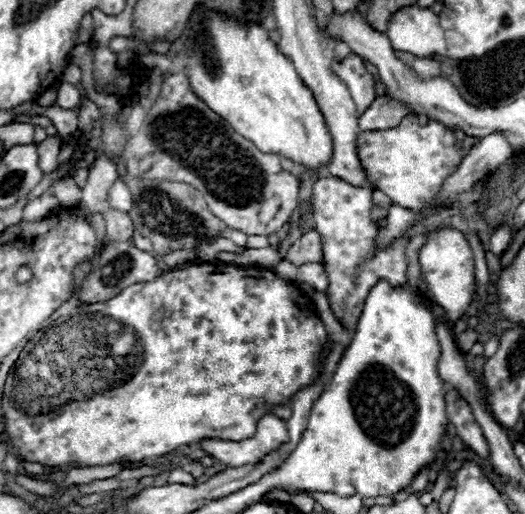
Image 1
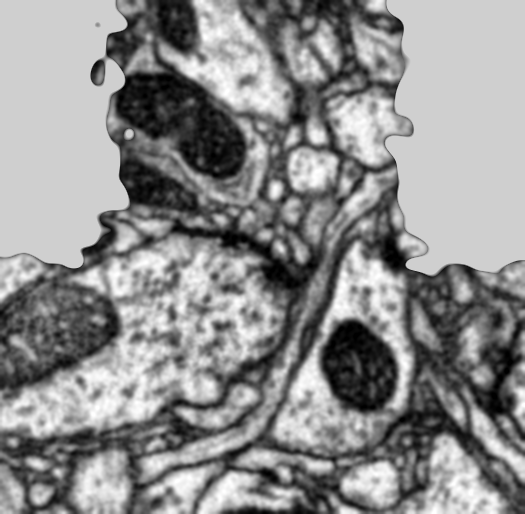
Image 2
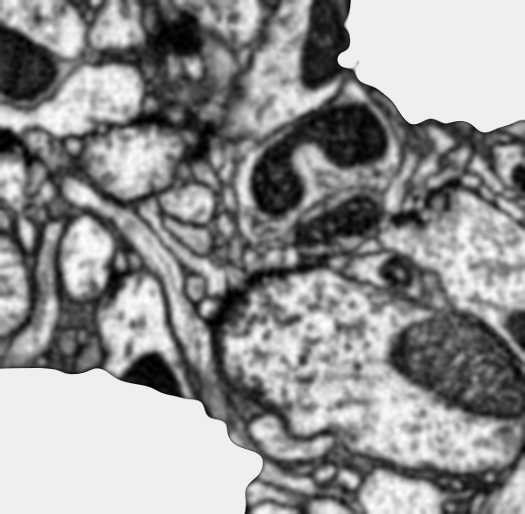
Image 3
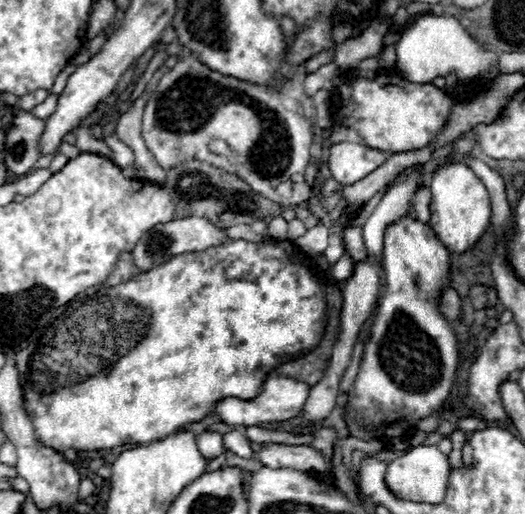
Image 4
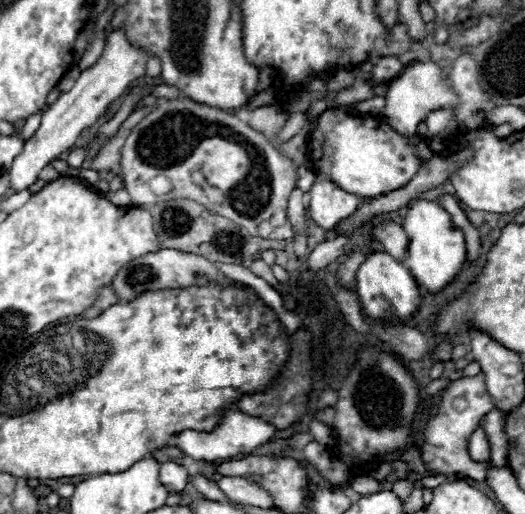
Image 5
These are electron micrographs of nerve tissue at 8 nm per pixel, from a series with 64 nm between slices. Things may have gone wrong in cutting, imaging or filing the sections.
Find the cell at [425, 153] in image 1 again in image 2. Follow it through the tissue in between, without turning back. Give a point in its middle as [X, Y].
[373, 127]

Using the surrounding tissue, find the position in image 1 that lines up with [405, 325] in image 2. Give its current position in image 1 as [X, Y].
[429, 361]

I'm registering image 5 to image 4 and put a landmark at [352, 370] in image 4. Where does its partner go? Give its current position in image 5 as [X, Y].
[320, 411]

